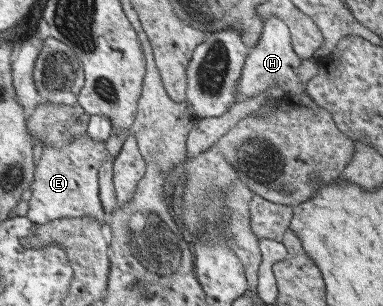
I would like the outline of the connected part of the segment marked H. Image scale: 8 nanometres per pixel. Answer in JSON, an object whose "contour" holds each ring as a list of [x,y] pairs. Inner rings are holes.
{"contour":[[[268,18],[262,22],[259,41],[248,52],[243,62],[242,77],[239,78],[235,91],[235,104],[244,101],[247,97],[259,95],[269,87],[279,87],[283,94],[303,93],[305,84],[298,80],[299,56],[294,51],[287,25],[278,18]]]}

